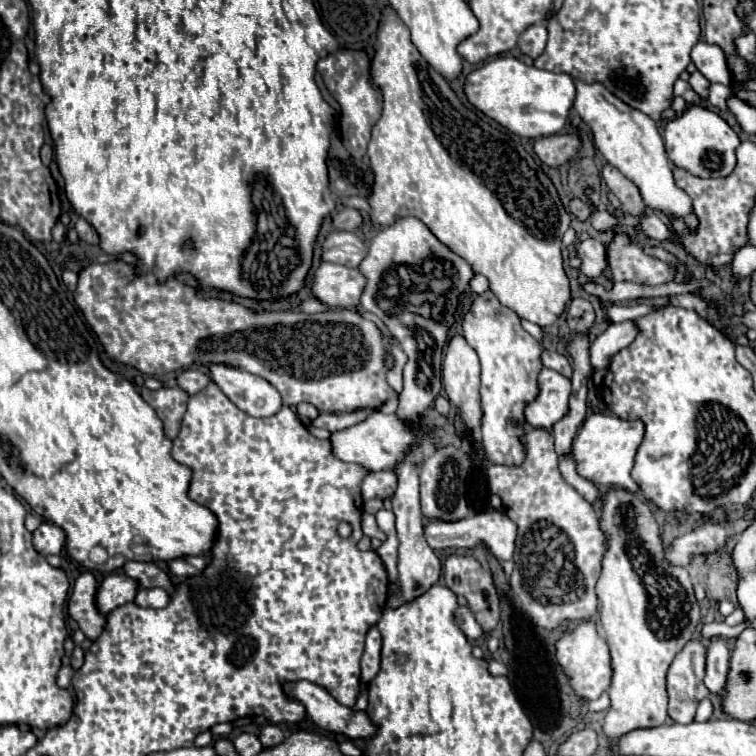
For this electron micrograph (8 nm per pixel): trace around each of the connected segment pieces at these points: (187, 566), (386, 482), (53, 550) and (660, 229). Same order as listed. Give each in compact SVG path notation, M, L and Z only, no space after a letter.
M177 558L169 564L171 574L175 576L199 576L205 570L205 564L209 564L207 558Z
M389 468L369 474L361 484L361 494L363 500L373 500L373 498L385 500L385 498L393 498L395 488L397 488L397 474L393 468Z
M43 522L35 532L33 532L33 546L39 554L49 556L49 554L59 554L65 546L65 532L51 524Z
M653 212L645 214L645 218L637 218L637 224L643 226L645 234L649 238L657 238L659 242L665 242L665 240L671 240L671 232L667 228L667 224Z

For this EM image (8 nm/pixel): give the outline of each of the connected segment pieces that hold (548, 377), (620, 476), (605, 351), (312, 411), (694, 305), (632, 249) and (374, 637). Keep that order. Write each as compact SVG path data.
M543 368L539 388L539 396L525 408L525 418L535 428L551 430L551 426L569 412L571 382L559 372Z
M607 414L589 416L571 444L571 456L577 464L577 474L599 486L615 486L615 488L625 488L629 492L637 492L639 488L631 478L631 470L643 434L645 434L645 426L641 420L627 422Z
M625 320L621 324L609 324L605 332L601 332L591 344L591 366L593 370L607 368L611 358L625 346L633 342L637 336L637 328L633 322Z
M303 402L303 404L299 404L299 406L297 406L297 414L299 414L301 418L305 418L305 420L307 420L307 424L311 424L311 422L319 416L319 410L317 410L313 404Z
M685 294L685 296L671 296L671 304L675 306L683 306L683 308L691 308L695 312L699 312L703 318L707 318L707 300L705 298L699 298L695 294Z
M617 234L607 254L615 280L629 280L639 284L663 284L673 280L673 270L643 252L639 244L629 240L625 234Z
M373 626L367 632L367 640L365 640L365 652L361 658L361 680L365 684L369 684L381 666L381 634L379 630Z

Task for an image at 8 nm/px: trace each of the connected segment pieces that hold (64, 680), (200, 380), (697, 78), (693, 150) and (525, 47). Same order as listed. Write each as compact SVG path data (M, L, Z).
M63 665L57 675L57 684L61 688L68 688L75 671L70 665Z
M183 370L177 374L177 386L181 390L185 390L187 394L197 394L199 390L203 390L209 384L209 376L203 374L201 370Z
M695 71L691 74L691 78L688 80L690 86L701 97L707 98L710 82L699 71Z
M689 106L681 116L667 122L663 132L663 142L669 160L699 178L725 178L735 168L735 150L741 144L739 136L731 130L731 126L715 112L703 106Z
M545 20L529 26L521 36L519 36L519 50L531 58L541 56L541 52L545 50L545 40L547 40L547 28L545 28Z

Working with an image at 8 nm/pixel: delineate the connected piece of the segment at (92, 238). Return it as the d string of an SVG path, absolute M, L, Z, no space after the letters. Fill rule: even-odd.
M79 218L79 220L73 224L73 228L77 230L77 234L79 234L81 240L85 240L85 242L89 242L89 244L97 244L97 242L99 242L95 230L93 230L83 218Z

